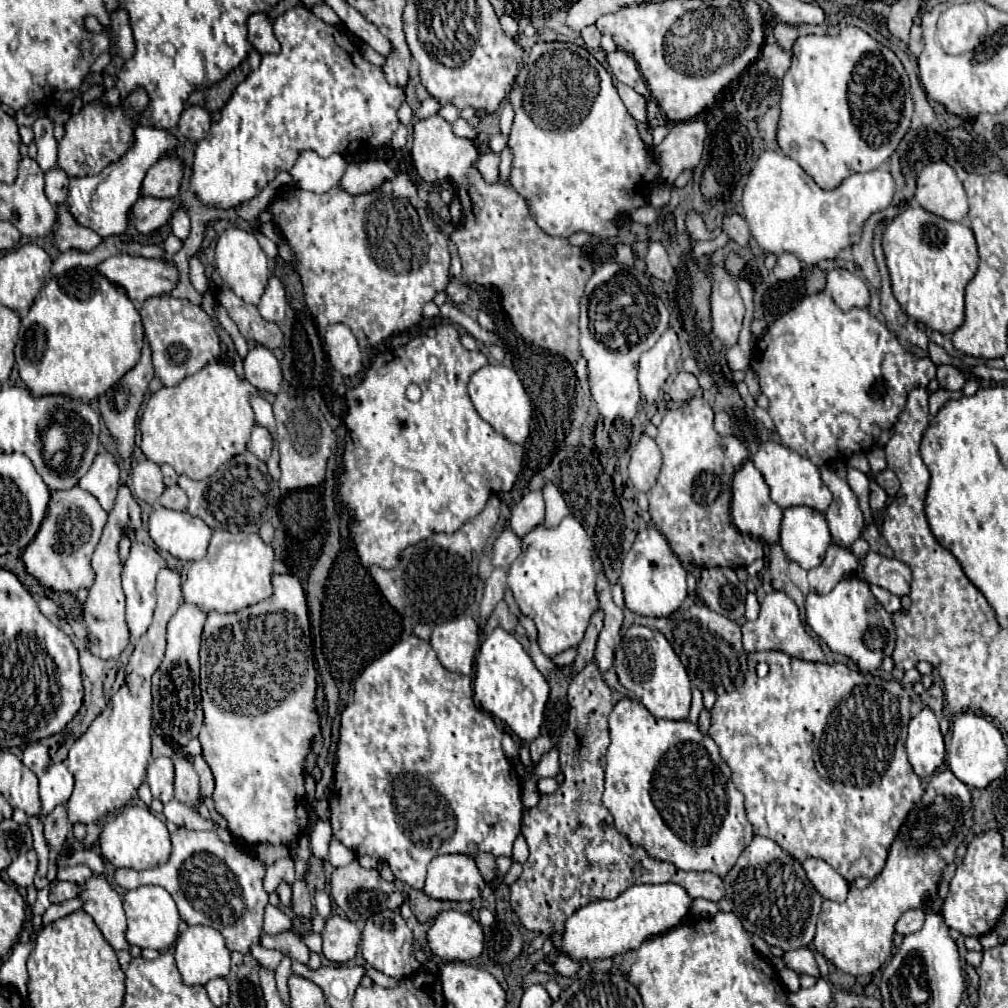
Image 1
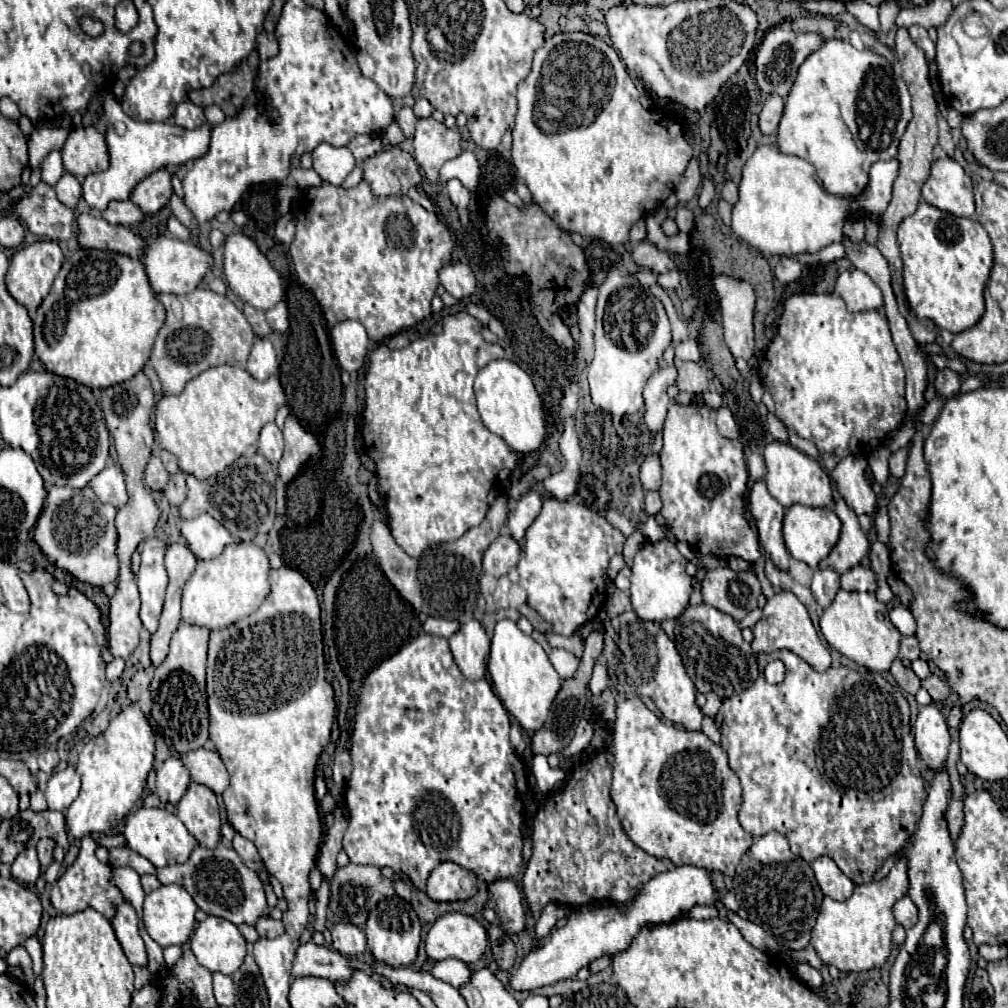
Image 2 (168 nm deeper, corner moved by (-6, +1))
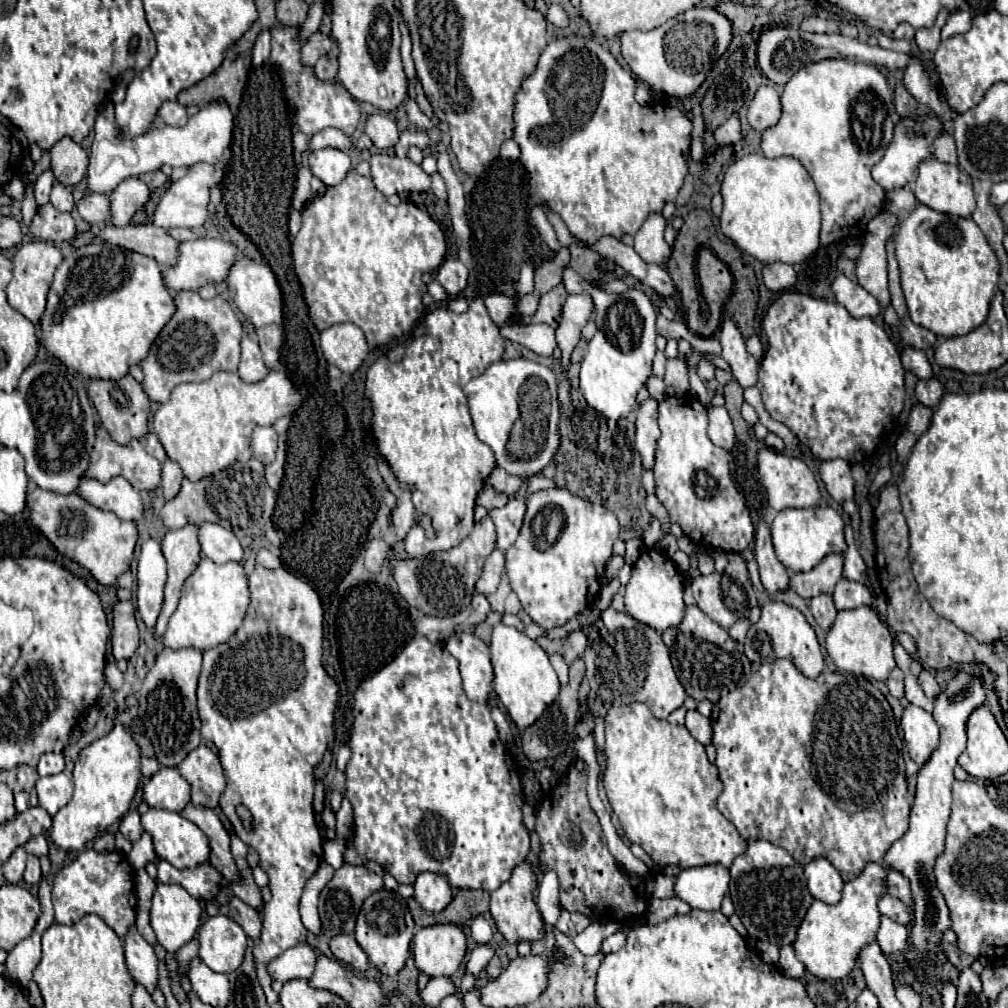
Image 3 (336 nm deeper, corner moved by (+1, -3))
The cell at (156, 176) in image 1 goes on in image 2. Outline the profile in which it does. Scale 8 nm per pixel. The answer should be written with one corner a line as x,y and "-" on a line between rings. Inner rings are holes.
158,169
150,177
142,179
136,189
132,191
132,201
146,213
158,213
164,205
170,203
174,191
172,191
172,175
166,169

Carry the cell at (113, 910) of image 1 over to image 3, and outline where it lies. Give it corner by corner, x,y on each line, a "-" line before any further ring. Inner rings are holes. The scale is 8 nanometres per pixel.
131,927
125,937
125,959
133,979
143,985
147,993
153,993
159,983
159,959
135,927

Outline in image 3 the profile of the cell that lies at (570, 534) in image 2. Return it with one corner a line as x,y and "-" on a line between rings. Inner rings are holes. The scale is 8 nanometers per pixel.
565,487
537,491
527,499
527,513
521,533
513,547
505,553
505,569
511,589
519,595
525,613
541,627
553,629
565,625
577,613
585,611
595,601
601,589
605,565
611,557
611,547
619,537
617,517
603,505
593,505
583,497
573,495
-
545,507
559,507
563,511
563,529
549,549
539,549
533,543
531,521

